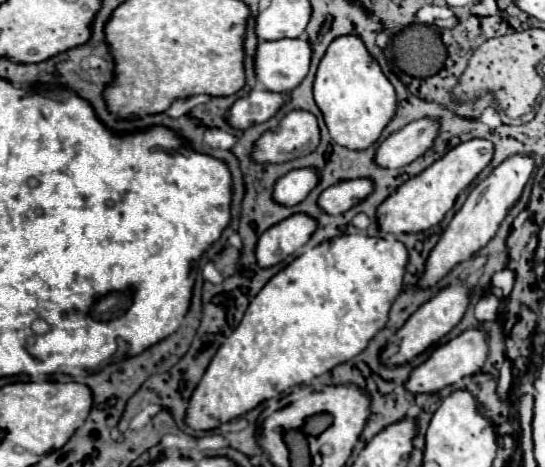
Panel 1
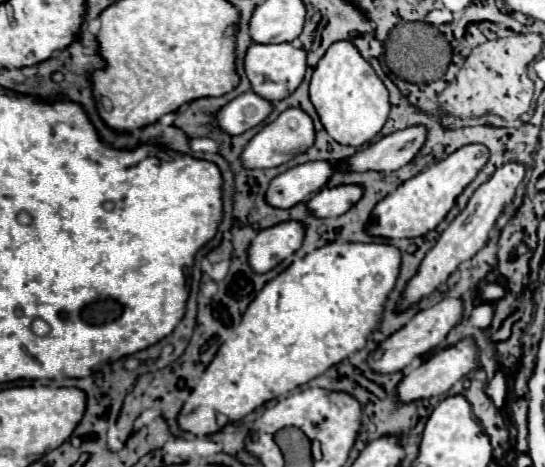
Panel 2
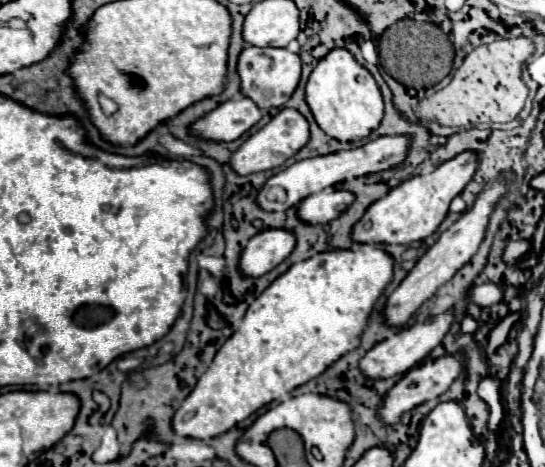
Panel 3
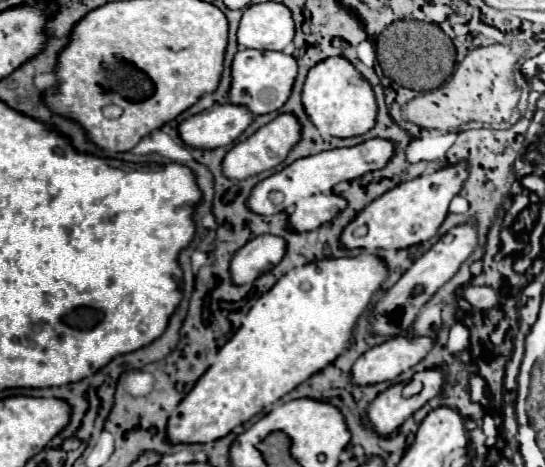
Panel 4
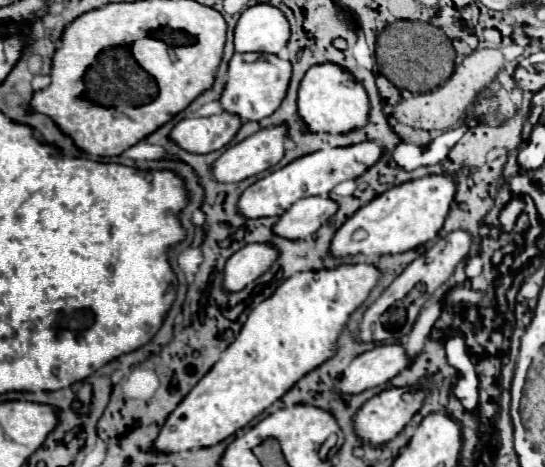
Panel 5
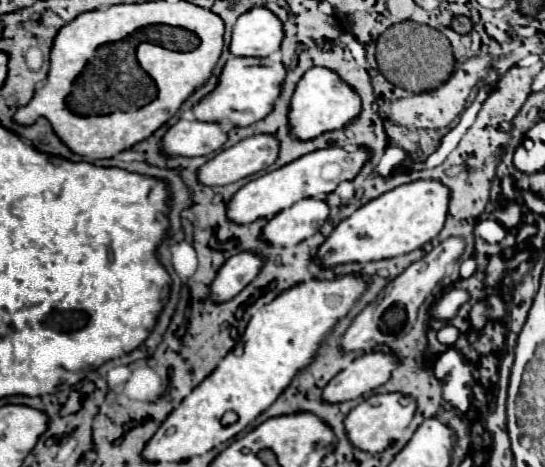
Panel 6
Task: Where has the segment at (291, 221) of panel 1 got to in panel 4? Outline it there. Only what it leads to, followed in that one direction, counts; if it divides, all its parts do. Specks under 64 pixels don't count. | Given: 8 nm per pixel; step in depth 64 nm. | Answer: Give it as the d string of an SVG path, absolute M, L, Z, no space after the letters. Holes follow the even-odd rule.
M264 234L250 240L232 258L232 280L236 280L236 284L248 284L256 280L284 258L286 248L286 240L274 234Z

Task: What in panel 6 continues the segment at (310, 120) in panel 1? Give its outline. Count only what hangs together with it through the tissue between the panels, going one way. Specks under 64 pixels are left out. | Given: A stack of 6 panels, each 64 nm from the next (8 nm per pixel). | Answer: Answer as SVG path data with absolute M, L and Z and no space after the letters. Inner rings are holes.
M256 134L256 136L250 136L246 140L240 140L232 148L226 148L220 154L216 154L212 160L208 160L200 168L198 176L200 176L202 184L206 184L206 186L232 184L232 182L238 182L242 178L248 178L248 176L252 176L256 172L262 172L268 166L272 166L276 162L276 158L278 158L278 152L280 152L280 142L276 140L276 136L272 136L272 134Z

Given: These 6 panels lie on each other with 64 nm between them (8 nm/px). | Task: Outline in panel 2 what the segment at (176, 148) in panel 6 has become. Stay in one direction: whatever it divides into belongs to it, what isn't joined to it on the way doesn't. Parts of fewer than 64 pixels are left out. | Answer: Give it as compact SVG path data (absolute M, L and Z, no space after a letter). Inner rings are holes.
M244 92L232 102L228 102L216 116L220 128L230 136L242 134L248 128L264 122L268 114L274 110L274 102L258 96L256 92Z

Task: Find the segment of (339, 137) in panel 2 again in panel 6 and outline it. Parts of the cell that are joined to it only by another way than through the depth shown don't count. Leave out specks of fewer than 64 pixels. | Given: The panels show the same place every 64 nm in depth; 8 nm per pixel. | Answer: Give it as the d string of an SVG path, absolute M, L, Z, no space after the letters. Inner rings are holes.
M314 66L300 78L296 92L292 96L292 108L288 118L292 124L294 136L298 136L300 140L310 140L324 132L344 128L346 124L356 120L360 112L362 112L360 94L350 84L346 84L334 70Z

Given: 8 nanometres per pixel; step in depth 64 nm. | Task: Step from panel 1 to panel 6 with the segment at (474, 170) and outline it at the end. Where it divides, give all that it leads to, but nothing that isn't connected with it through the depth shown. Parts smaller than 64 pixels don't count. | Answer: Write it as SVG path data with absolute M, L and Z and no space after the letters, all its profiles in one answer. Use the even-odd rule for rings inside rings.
M416 180L384 192L336 226L332 236L320 246L318 260L330 268L346 262L370 262L408 254L438 236L448 214L448 202L450 190L440 180Z

